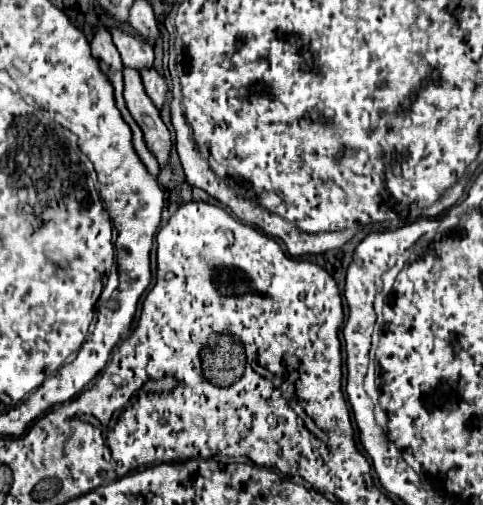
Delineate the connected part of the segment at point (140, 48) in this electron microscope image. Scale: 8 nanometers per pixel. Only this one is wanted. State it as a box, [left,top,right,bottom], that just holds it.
[110,28,154,68]

